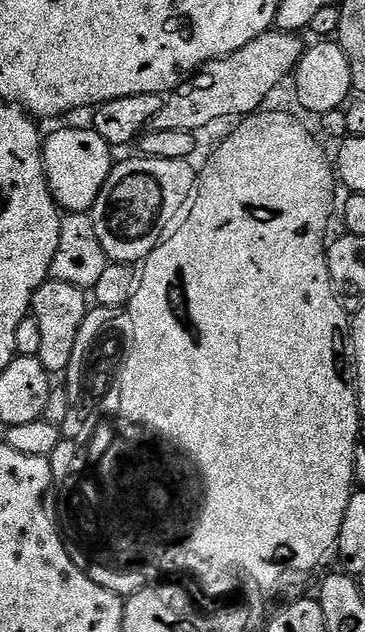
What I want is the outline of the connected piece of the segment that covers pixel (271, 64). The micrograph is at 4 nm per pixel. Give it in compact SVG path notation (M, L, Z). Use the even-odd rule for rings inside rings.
M272 31L262 33L253 43L245 43L241 51L233 55L221 58L220 61L209 61L202 70L194 74L193 79L188 79L179 86L178 89L166 94L161 111L153 115L149 126L150 132L157 131L185 131L195 133L203 129L206 125L211 125L214 121L223 121L226 117L242 119L250 117L252 113L260 112L268 104L269 98L276 92L275 89L283 80L290 78L294 74L296 65L303 58L305 45L299 42L300 38L293 33L281 33Z

